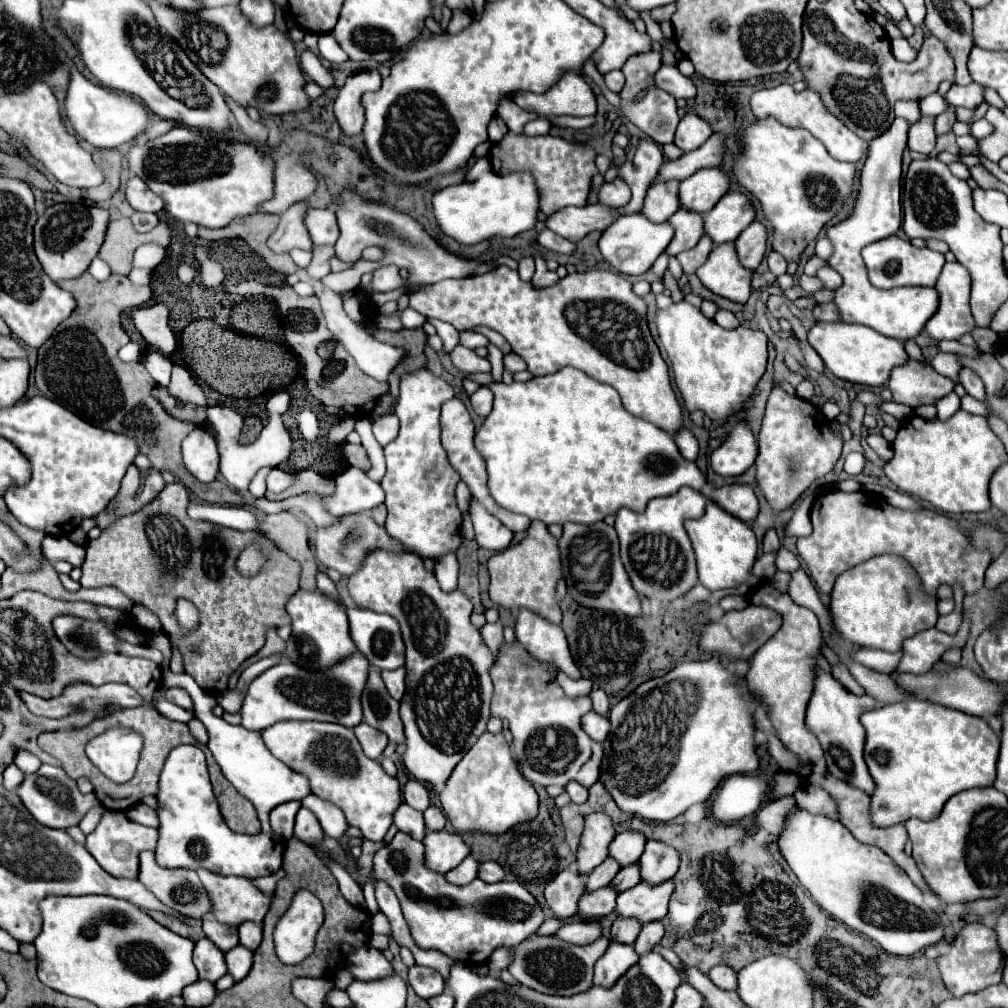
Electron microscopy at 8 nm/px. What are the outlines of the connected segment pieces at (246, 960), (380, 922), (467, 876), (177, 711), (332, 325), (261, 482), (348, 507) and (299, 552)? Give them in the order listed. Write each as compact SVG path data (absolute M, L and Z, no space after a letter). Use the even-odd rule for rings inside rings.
M239 944L225 954L225 960L227 960L229 974L239 982L241 978L245 978L249 974L249 970L253 966L253 950Z
M381 912L373 916L373 934L385 934L385 936L391 936L391 924L389 924L387 916L383 916Z
M467 856L463 860L461 866L453 868L451 872L445 874L445 878L451 882L451 884L457 884L457 886L463 886L463 884L469 884L477 878L477 868L479 868L479 860L475 856Z
M157 698L157 710L169 718L169 720L177 720L177 722L189 722L193 718L193 710L185 710L185 708L179 708L177 704L173 704L171 700L167 698Z
M299 268L299 278L301 280L307 280L307 282L311 282L313 286L315 286L315 294L319 296L319 300L321 300L321 308L323 308L323 314L325 314L325 320L327 320L327 326L329 326L329 330L333 332L333 336L335 336L335 340L339 342L339 344L343 344L345 346L345 350L355 358L355 362L357 362L357 366L365 372L365 374L369 374L369 376L373 376L375 380L379 380L379 382L385 382L387 384L387 378L389 378L389 374L391 374L391 370L405 358L405 350L403 348L397 348L397 346L391 346L391 344L383 344L383 342L379 342L379 340L375 340L369 332L365 332L365 330L361 330L361 328L357 328L355 326L355 322L347 316L347 312L343 310L343 300L341 300L341 294L337 294L337 292L333 292L331 288L327 288L327 286L323 286L321 284L321 280L315 280L315 278L309 278L307 276L307 272L305 272L305 268Z
M271 466L261 468L261 470L257 472L257 476L251 480L251 484L249 484L249 492L251 492L253 496L263 496L263 494L265 494L265 478L267 478L267 474L269 474L271 470L273 470Z
M349 466L345 472L335 476L335 482L337 492L323 500L333 516L367 512L385 502L385 492L381 484L367 478L367 474L359 468Z
M289 512L281 514L269 514L259 530L265 534L279 550L287 552L291 558L295 558L301 564L301 589L315 590L315 574L317 574L317 562L309 548L309 528L305 522L301 522L297 516Z

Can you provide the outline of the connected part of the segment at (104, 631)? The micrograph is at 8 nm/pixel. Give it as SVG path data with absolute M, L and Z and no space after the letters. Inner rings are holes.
M57 616L53 620L53 628L55 628L55 634L59 636L59 640L67 646L67 650L83 660L93 660L107 652L117 652L117 654L127 654L127 656L145 654L153 662L163 660L163 654L159 650L155 650L153 646L147 646L147 652L145 652L145 648L131 646L131 644L123 642L121 638L117 638L115 632L111 632L101 622L81 620L75 616Z

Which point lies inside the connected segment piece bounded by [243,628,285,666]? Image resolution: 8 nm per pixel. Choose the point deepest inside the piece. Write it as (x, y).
(274, 645)

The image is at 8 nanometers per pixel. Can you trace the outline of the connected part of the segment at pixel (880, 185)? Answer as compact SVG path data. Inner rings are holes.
M895 118L891 128L869 144L869 156L861 170L861 192L859 192L855 210L845 222L827 230L827 238L833 242L833 248L835 248L833 256L827 262L831 264L831 268L835 268L843 276L843 286L835 290L835 300L833 300L843 316L843 322L869 324L869 328L897 340L909 340L909 338L919 336L919 332L925 326L925 320L929 320L929 316L937 312L937 288L935 286L907 286L907 288L893 288L893 290L875 288L867 278L867 268L863 264L861 250L871 242L877 242L881 238L895 234L901 226L901 202L899 202L901 200L901 158L903 158L903 150L907 148L907 130L909 130L909 122L905 118Z

